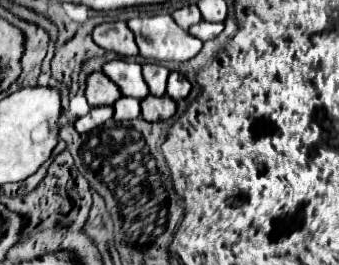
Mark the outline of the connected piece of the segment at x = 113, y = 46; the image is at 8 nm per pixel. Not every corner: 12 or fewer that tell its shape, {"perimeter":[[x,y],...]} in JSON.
{"perimeter":[[125,21],[97,25],[93,41],[121,57],[139,53]]}

